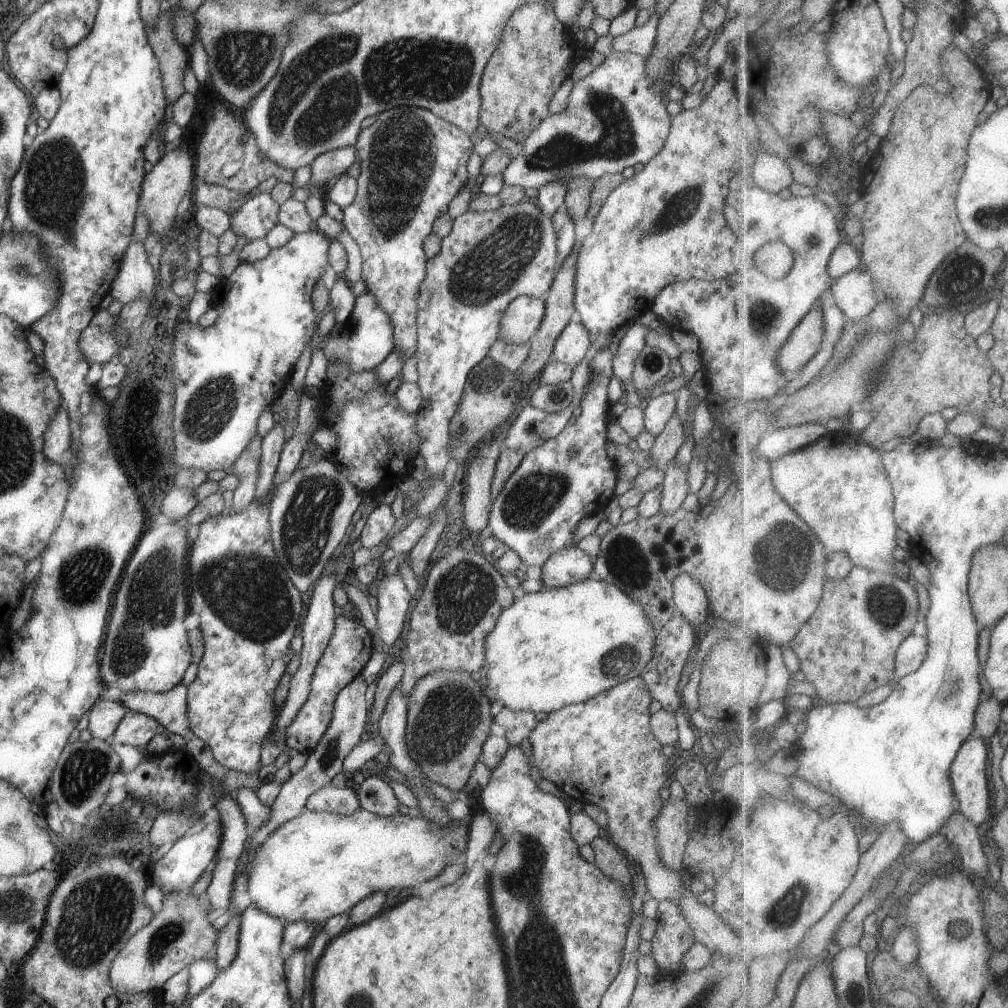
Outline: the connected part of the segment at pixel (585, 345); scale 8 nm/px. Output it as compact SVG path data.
M578 319L571 320L558 335L552 357L558 362L575 367L586 356L592 342L591 334L582 322Z

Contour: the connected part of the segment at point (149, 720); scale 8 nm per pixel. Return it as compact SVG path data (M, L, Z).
M128 711L124 718L121 718L113 735L118 744L132 744L133 747L144 750L154 736L167 733L155 718L144 713Z

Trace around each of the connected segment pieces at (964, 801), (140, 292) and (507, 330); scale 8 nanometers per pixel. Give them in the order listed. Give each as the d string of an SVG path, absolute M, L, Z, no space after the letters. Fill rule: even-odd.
M978 734L972 736L964 744L951 770L957 797L961 801L960 810L979 825L993 818L992 794L990 794L990 778L988 778L988 762L990 762L990 752L988 750L990 750L990 747L986 744L984 736Z
M133 238L126 252L123 254L116 278L112 281L109 293L113 300L122 302L124 306L136 299L144 298L150 300L156 293L156 280L157 276L155 275L152 265L149 263L144 242L139 243Z
M522 295L507 306L501 318L499 338L507 343L526 343L545 315L545 299Z

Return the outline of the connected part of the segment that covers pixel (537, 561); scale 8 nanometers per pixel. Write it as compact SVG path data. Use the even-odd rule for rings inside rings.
M630 324L622 325L608 336L608 345L598 349L589 362L592 376L590 384L581 398L581 414L576 417L574 424L566 425L566 428L555 436L542 443L532 452L525 454L522 462L513 470L512 476L504 483L502 492L493 500L489 512L489 526L487 534L493 535L499 544L506 544L516 551L521 558L522 568L529 566L542 566L558 549L576 545L575 528L585 516L592 516L602 510L614 496L614 487L619 479L617 466L606 450L607 425L609 424L610 408L608 404L608 382L613 375L613 358L618 352L619 344L627 333ZM570 450L576 450L574 456L570 456Z

